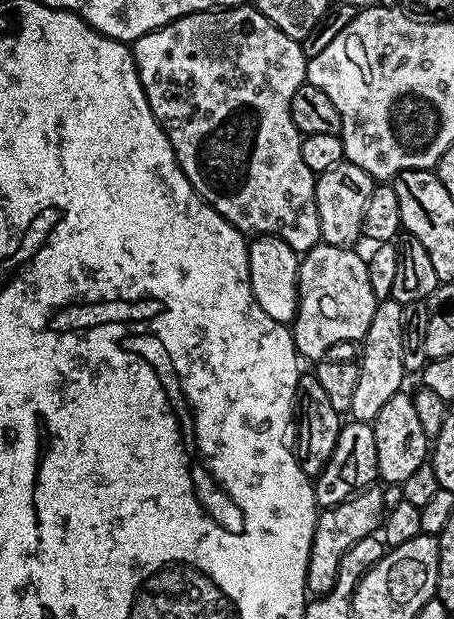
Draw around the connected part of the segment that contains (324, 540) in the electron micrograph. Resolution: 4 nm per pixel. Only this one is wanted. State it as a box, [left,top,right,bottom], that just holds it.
[306,484,387,595]

